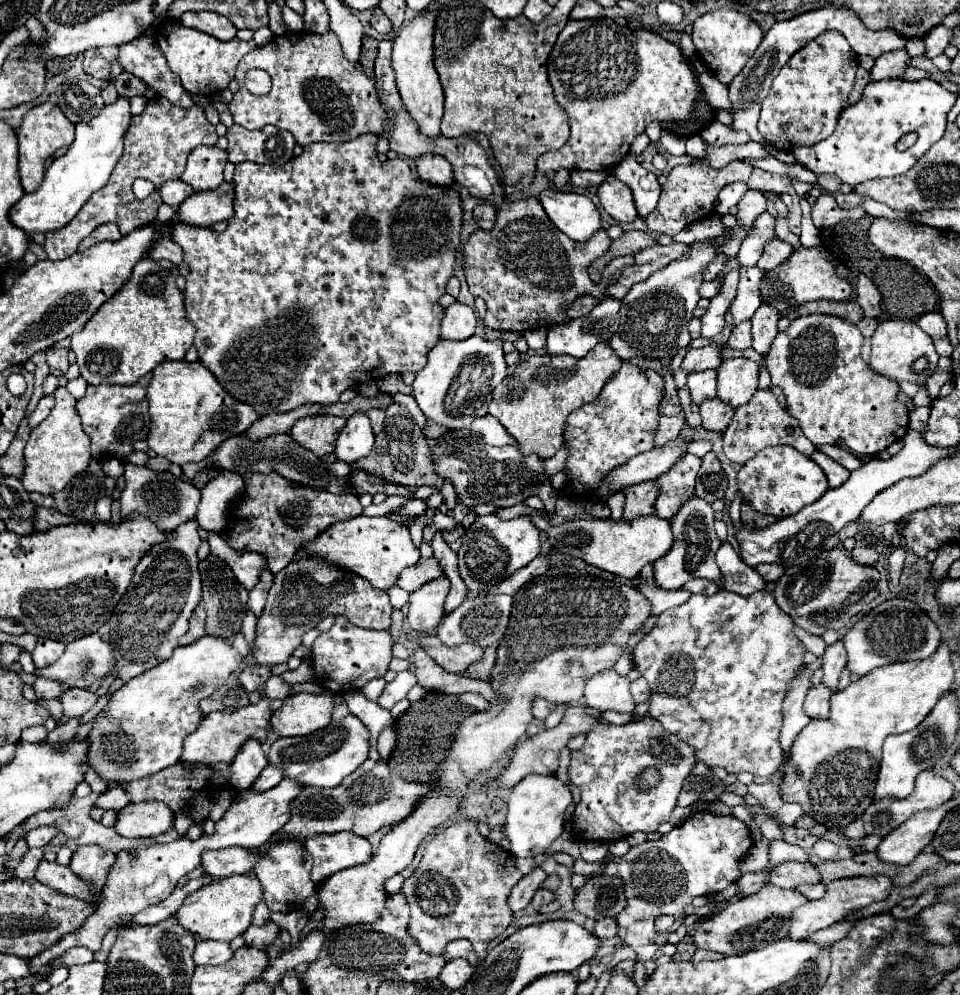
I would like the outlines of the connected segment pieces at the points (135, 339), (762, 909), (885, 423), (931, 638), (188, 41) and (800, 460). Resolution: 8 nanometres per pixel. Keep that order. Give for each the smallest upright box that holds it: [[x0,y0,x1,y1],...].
[[71,259,195,385],[693,885,807,955],[767,313,909,455],[843,599,941,677],[157,19,255,97],[737,445,829,517]]

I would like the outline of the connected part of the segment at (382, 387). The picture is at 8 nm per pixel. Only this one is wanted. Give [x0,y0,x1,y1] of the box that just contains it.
[376,375,412,395]

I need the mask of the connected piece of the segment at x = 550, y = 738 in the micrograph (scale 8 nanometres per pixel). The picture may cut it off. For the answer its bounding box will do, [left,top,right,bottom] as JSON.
[481,705,599,791]

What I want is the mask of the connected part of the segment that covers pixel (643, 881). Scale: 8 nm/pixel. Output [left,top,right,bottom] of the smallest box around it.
[603,811,751,959]

